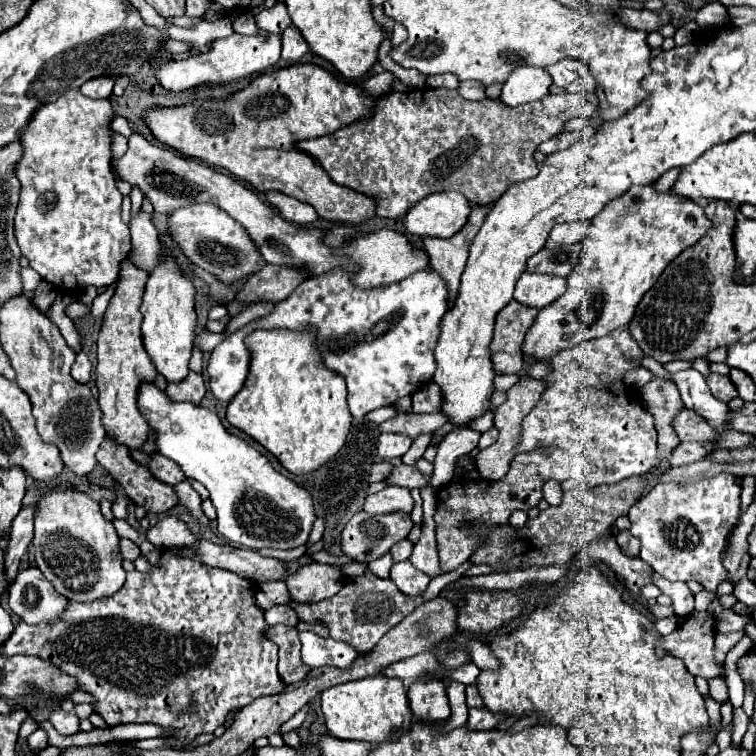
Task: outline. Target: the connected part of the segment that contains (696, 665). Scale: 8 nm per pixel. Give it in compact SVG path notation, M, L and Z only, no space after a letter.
M699 612L685 618L675 632L663 636L663 640L657 642L657 650L659 654L669 652L681 658L693 676L703 676L709 680L723 676L723 668L719 668L713 658L713 638L715 618L707 612Z

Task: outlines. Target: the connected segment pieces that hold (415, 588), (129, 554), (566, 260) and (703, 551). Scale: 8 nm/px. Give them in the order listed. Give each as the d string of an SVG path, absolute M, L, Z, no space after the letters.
M403 560L403 562L395 562L391 566L391 580L395 582L395 586L403 594L415 596L415 594L421 594L427 588L431 578L425 572L417 570L409 560Z
M121 538L119 540L119 550L121 550L121 556L127 558L127 560L135 560L137 556L141 556L141 550L135 542L127 540L127 538Z
M583 244L573 246L559 246L559 248L543 248L537 254L533 254L527 260L527 272L545 272L567 278L575 262L579 264L579 258L583 254Z
M719 474L715 478L705 478L701 482L693 484L657 484L643 500L639 500L631 510L629 510L629 520L631 520L631 534L635 534L641 540L641 552L639 556L651 564L651 568L667 578L667 580L681 580L681 582L699 582L703 590L707 592L717 592L717 586L727 580L727 570L721 564L721 550L725 548L725 536L729 534L731 526L739 518L739 494L741 486L735 482L731 474Z

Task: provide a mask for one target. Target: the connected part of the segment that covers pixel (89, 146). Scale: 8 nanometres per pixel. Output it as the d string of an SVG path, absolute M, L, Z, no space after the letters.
M69 90L55 102L41 106L29 126L19 134L23 158L15 170L21 182L15 238L29 266L59 290L81 292L87 286L111 286L117 278L119 262L131 250L129 226L121 220L123 196L111 174L111 120L113 108L107 98L85 98L81 90Z

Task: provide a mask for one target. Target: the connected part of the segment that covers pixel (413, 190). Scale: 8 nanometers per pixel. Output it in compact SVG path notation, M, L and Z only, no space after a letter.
M417 88L411 92L389 92L377 98L375 114L367 122L351 124L335 134L315 140L303 140L297 148L311 154L333 182L373 196L377 200L377 216L403 218L407 208L435 192L461 192L473 206L497 202L509 184L537 176L539 168L533 154L541 142L557 136L567 120L575 116L591 118L595 110L597 96L591 92L547 94L531 104L511 108L499 98L485 98L479 102L465 100L457 88Z

